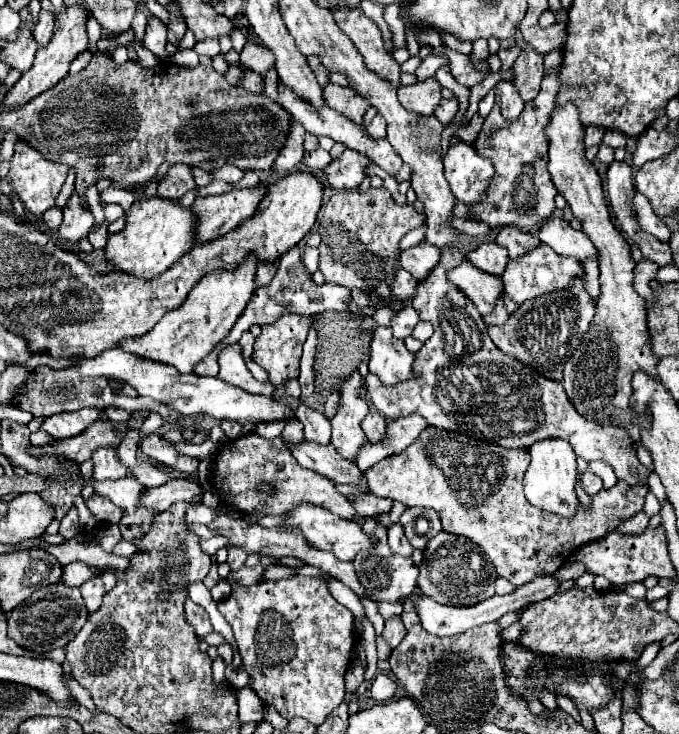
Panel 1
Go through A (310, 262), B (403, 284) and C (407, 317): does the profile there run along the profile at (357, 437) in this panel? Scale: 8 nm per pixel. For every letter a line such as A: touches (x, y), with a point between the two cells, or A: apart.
A: apart
B: apart
C: apart

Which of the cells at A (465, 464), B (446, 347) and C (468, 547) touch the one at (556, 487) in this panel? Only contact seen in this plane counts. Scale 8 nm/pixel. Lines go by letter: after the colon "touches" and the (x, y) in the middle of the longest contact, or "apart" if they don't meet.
A: touches (534, 505)
B: touches (556, 438)
C: apart

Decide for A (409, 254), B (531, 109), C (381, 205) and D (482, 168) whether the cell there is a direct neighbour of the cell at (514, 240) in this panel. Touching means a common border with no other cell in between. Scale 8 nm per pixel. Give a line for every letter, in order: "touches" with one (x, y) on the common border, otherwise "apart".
A: apart
B: touches (517, 227)
C: apart
D: apart

